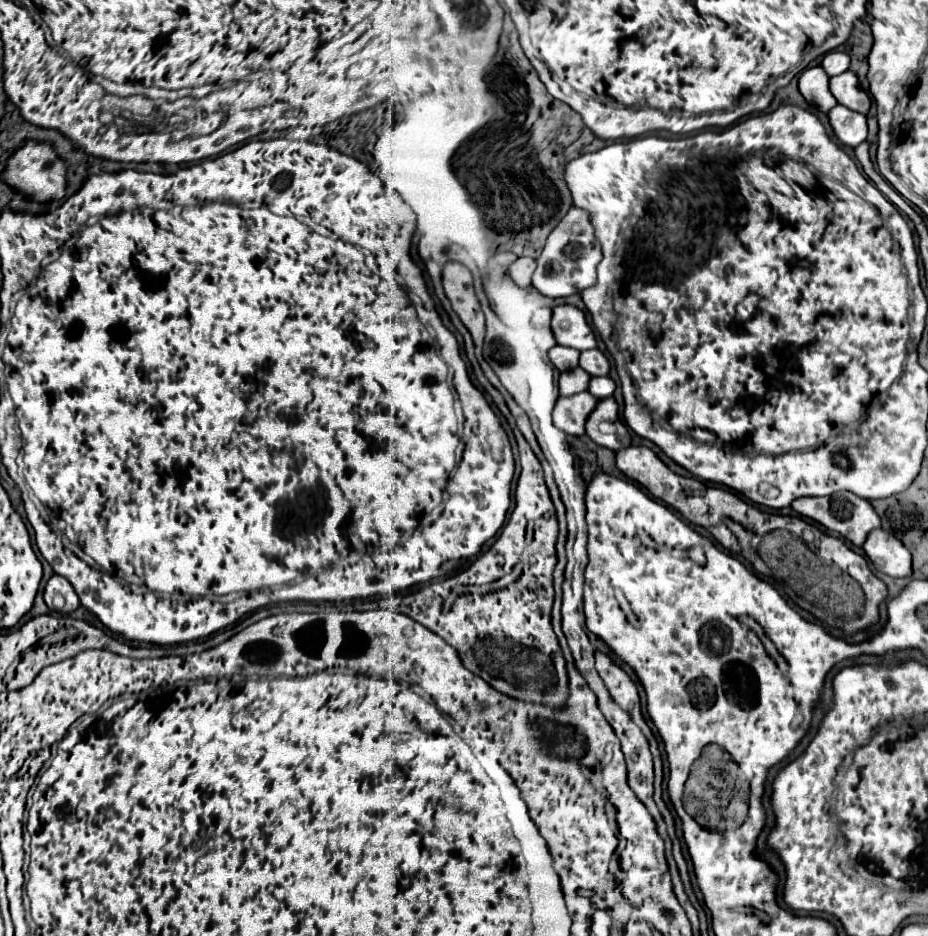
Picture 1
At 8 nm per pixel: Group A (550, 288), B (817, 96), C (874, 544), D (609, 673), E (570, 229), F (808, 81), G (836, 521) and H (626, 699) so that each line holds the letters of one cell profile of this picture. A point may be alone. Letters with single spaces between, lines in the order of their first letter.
A E
B F
C
D H
G

